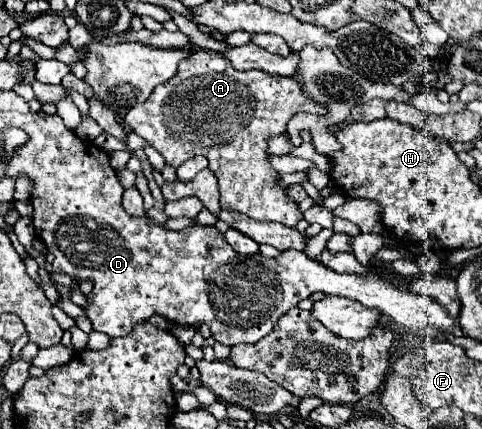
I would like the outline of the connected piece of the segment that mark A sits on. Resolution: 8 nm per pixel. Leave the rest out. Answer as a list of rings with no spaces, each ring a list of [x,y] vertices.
[[[194,51],[180,61],[178,73],[170,81],[124,115],[124,125],[144,137],[174,169],[184,163],[184,157],[204,155],[218,179],[222,209],[244,213],[256,221],[278,221],[294,227],[302,213],[286,197],[284,187],[276,185],[278,173],[266,161],[266,139],[284,133],[286,123],[298,111],[316,115],[328,112],[302,93],[294,77],[236,71],[222,53]]]

